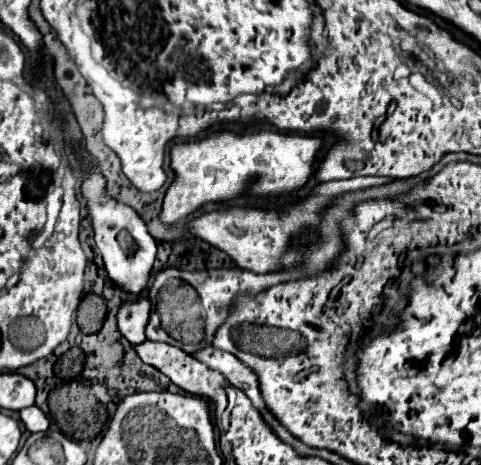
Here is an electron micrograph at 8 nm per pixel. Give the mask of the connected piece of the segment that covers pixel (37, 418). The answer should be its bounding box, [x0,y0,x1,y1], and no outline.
[19,406,51,432]

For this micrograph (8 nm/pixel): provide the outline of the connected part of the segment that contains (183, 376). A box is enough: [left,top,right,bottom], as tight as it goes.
[133,340,227,418]

